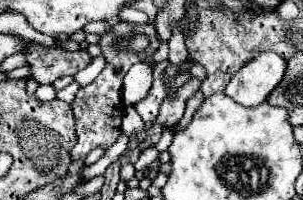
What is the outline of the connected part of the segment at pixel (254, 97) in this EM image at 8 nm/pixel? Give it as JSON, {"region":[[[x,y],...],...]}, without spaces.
{"region":[[[273,51],[259,53],[231,77],[225,93],[243,107],[257,107],[267,101],[271,91],[283,79],[285,65],[287,63]]]}

